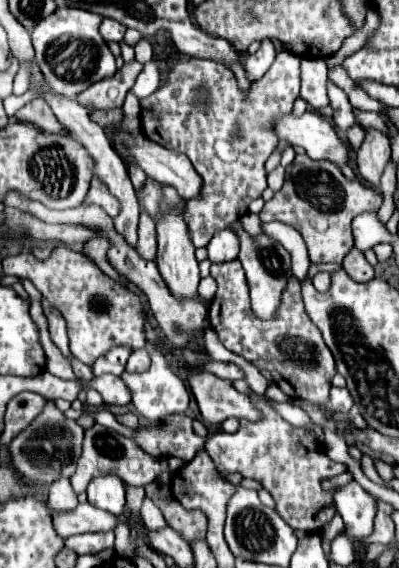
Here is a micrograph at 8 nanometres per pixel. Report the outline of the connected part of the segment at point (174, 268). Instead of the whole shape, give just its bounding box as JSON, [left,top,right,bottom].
[156,186,200,300]

